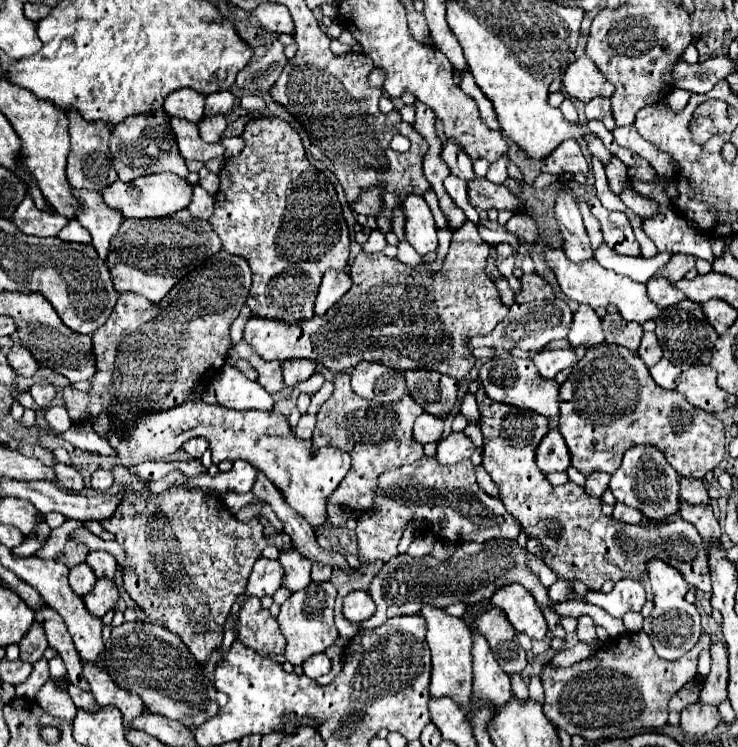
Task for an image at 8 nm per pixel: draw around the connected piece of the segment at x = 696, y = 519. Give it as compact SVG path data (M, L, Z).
M682 502L682 504L680 504L680 516L682 516L684 520L688 520L690 524L696 526L696 530L698 530L698 534L702 536L706 548L708 548L710 544L720 544L722 530L720 530L720 524L718 524L718 520L714 518L710 506L688 506L686 502Z

